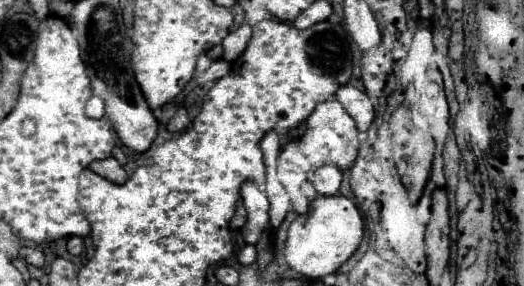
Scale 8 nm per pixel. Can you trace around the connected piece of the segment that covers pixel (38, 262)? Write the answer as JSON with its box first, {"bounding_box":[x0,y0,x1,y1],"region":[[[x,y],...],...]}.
{"bounding_box":[19,246,45,266],"region":[[[23,246],[23,248],[19,250],[19,256],[21,256],[23,260],[27,260],[29,264],[33,264],[33,266],[43,266],[43,262],[45,262],[43,252],[37,250],[37,248],[29,248],[29,246]]]}

